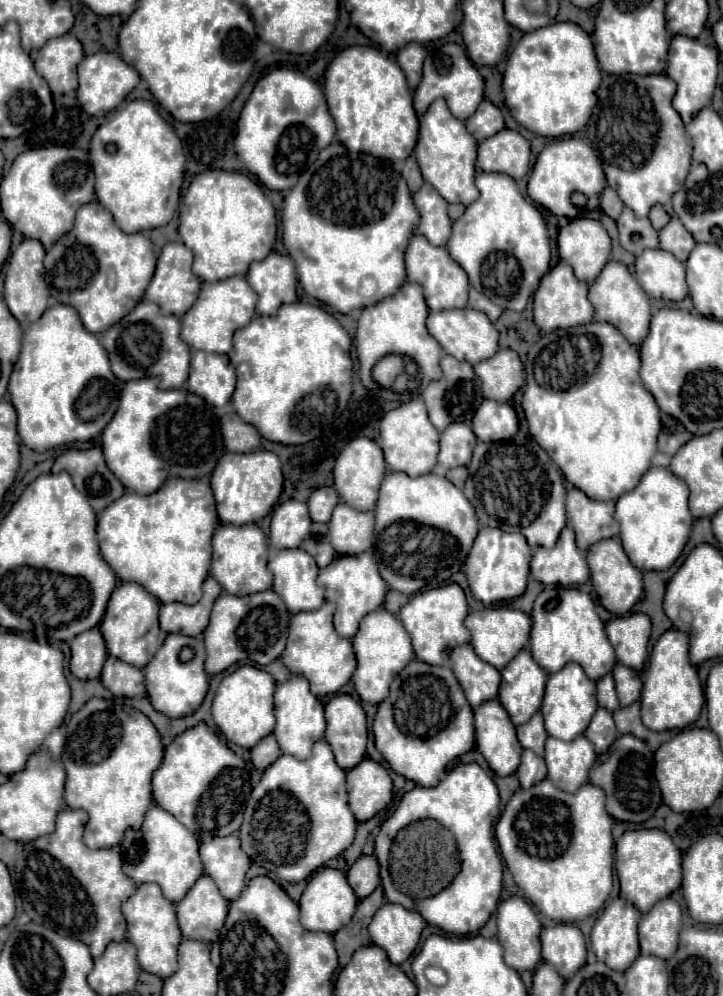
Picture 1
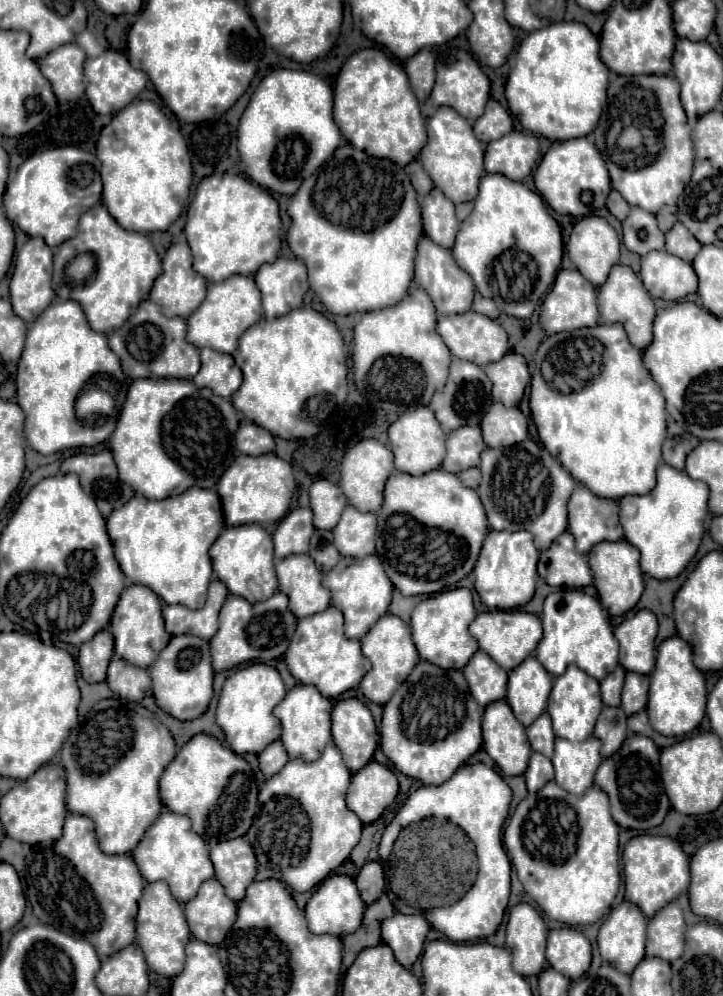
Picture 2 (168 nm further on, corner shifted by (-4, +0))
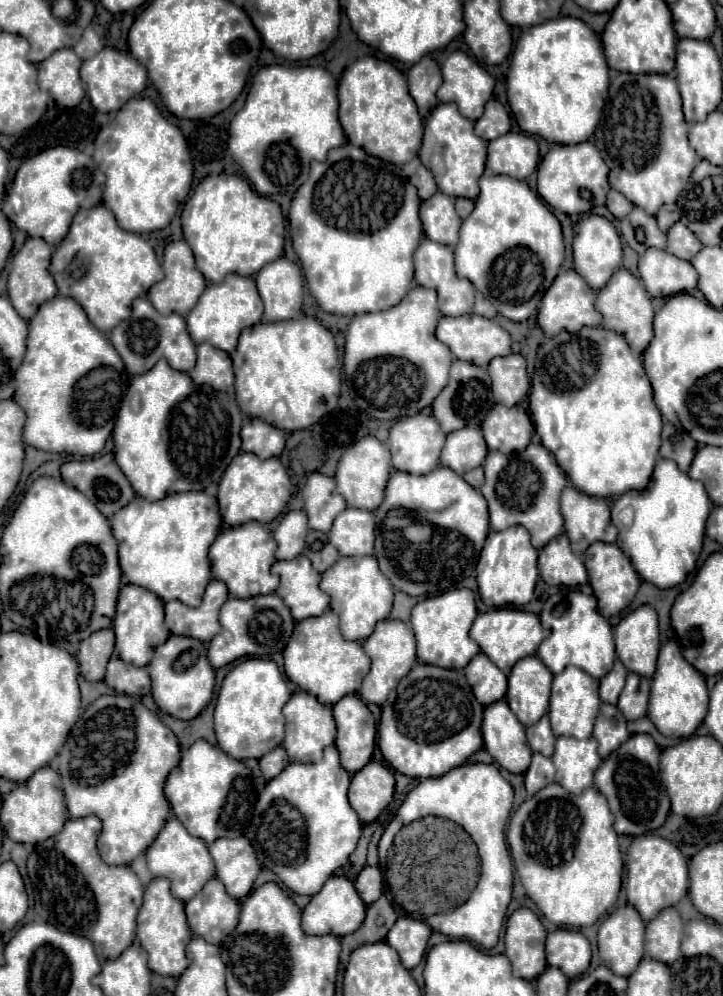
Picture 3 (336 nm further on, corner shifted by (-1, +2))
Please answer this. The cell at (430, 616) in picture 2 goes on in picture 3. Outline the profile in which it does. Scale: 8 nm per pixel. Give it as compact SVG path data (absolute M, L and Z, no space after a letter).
M457 588L427 600L421 600L413 606L411 610L411 628L415 632L417 638L417 658L423 664L435 664L439 668L465 668L469 664L469 660L479 652L479 646L469 638L469 628L473 624L477 616L477 608L475 608L475 594L469 588Z

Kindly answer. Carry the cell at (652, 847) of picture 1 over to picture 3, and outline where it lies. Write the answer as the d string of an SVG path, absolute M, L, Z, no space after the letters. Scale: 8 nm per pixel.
M655 834L633 838L627 854L627 902L643 916L645 922L653 920L663 908L675 906L687 894L687 888L687 858L673 842Z

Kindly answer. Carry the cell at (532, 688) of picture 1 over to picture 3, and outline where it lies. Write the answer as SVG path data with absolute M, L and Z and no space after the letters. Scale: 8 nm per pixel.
M527 656L515 664L509 676L507 704L523 726L535 724L549 710L553 674L537 658Z

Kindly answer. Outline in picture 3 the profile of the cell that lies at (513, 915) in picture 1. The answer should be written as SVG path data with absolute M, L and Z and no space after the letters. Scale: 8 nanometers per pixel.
M519 908L507 920L505 930L505 954L511 960L513 976L535 980L543 968L547 968L543 940L547 932L541 920L529 910Z

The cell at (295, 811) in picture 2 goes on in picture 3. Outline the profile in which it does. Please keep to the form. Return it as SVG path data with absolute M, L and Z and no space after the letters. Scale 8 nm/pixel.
M329 746L325 748L321 762L315 764L291 762L275 780L271 780L265 786L265 790L259 796L259 804L255 804L255 816L245 836L255 848L261 866L273 870L281 878L281 882L295 894L315 896L315 892L319 892L325 880L337 868L341 868L357 848L357 840L361 836L361 820L347 800L349 782L351 774L339 764L337 748Z

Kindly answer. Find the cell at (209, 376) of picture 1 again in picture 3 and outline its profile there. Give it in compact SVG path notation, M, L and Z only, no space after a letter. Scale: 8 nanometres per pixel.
M199 344L197 346L197 366L189 372L195 384L209 384L215 390L227 390L233 386L233 368L231 358L227 352L211 346Z

